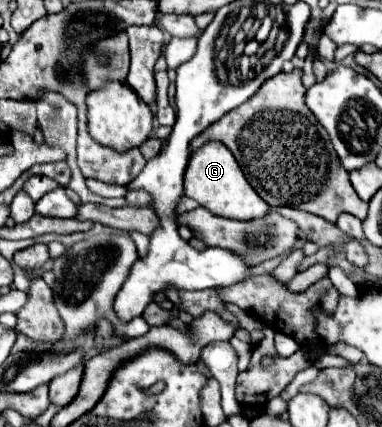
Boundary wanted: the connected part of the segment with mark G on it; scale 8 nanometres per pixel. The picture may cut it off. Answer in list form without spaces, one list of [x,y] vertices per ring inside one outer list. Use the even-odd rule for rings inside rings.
[[[208,142],[192,154],[184,176],[184,188],[186,196],[194,198],[200,206],[208,208],[212,214],[222,218],[262,218],[270,210],[270,206],[252,190],[232,152],[222,142]]]

